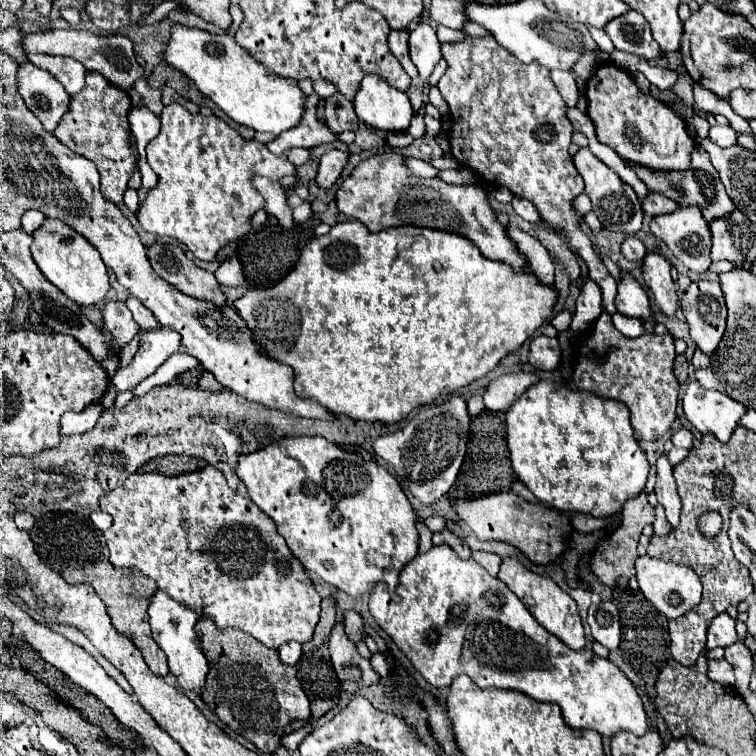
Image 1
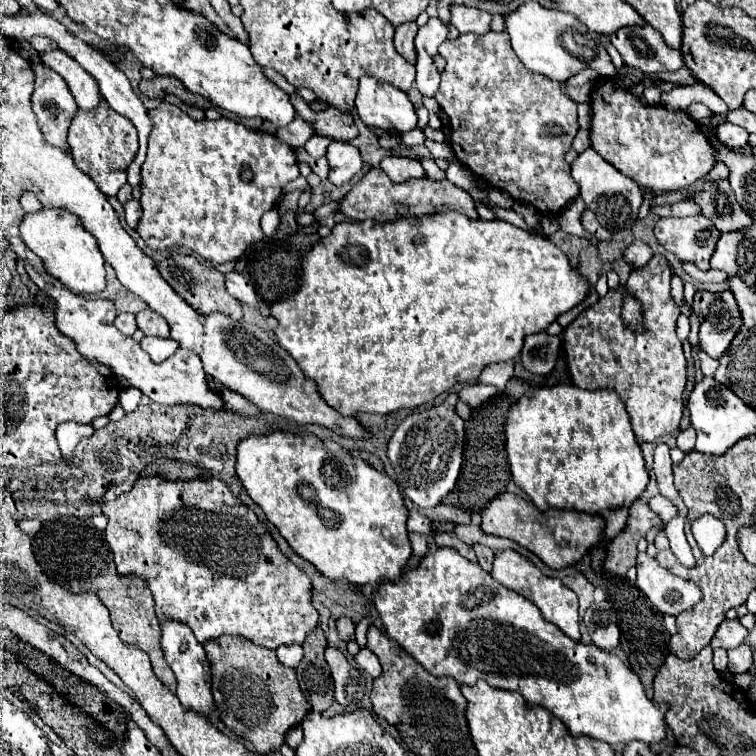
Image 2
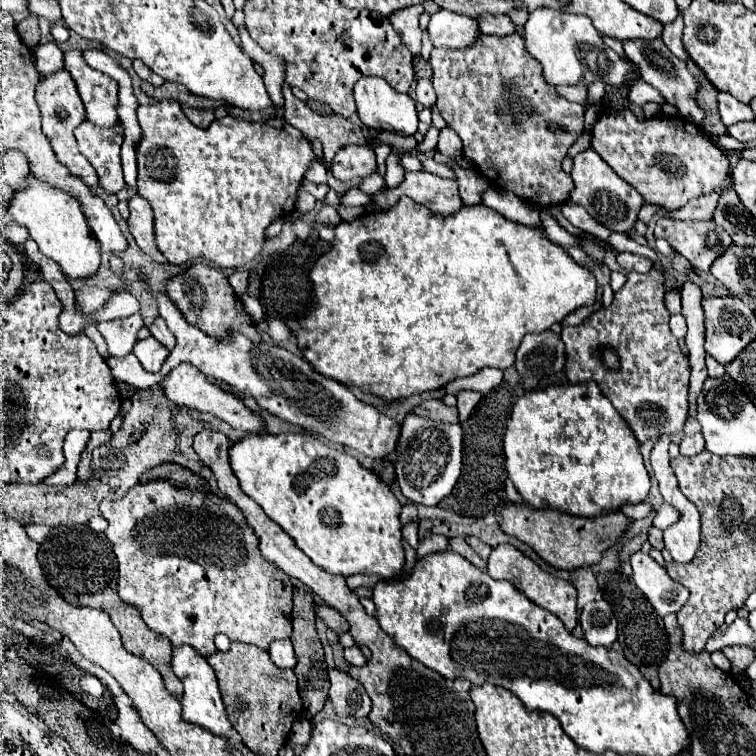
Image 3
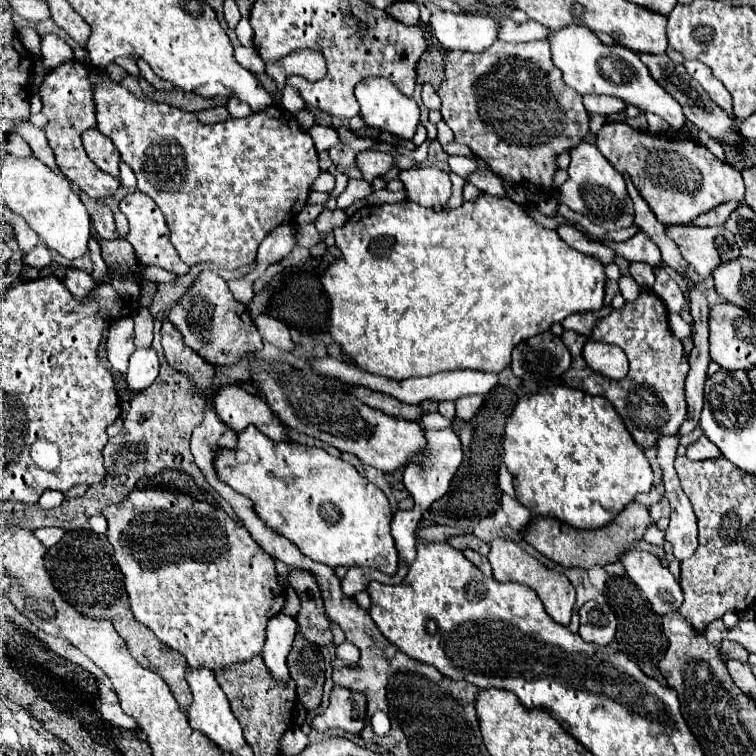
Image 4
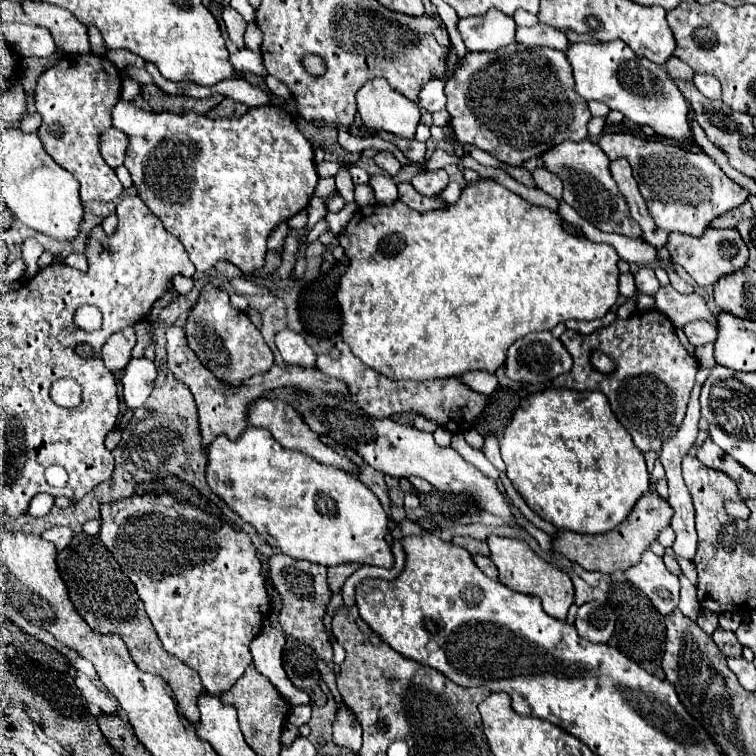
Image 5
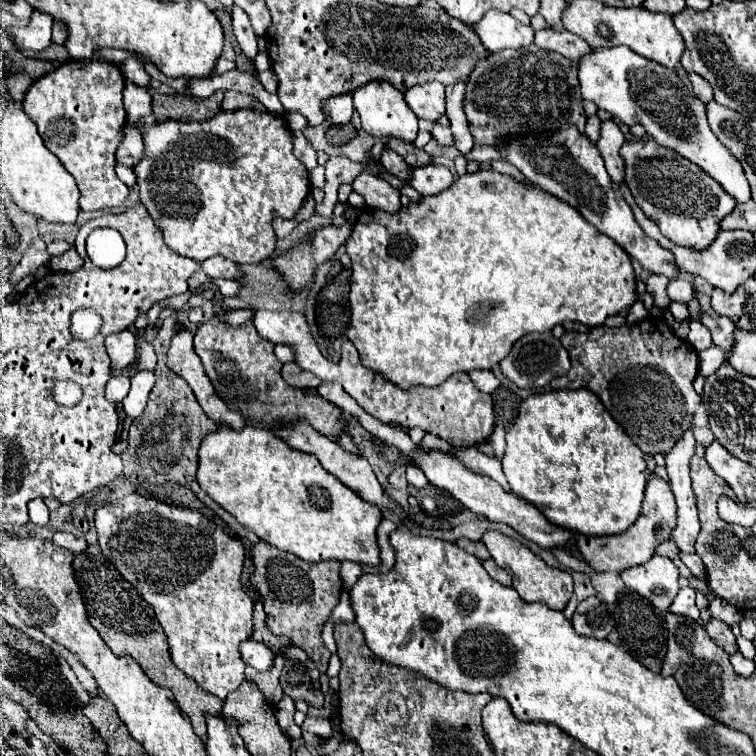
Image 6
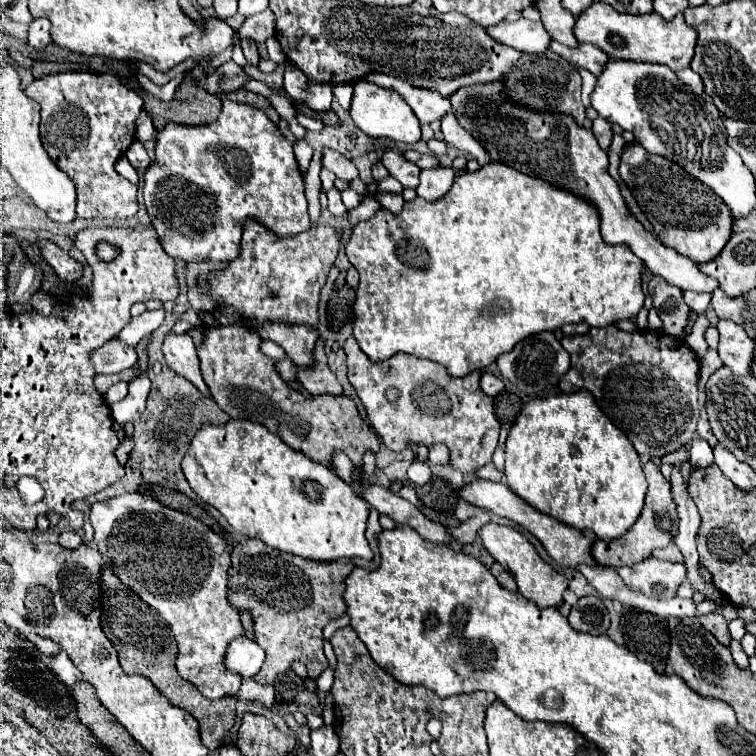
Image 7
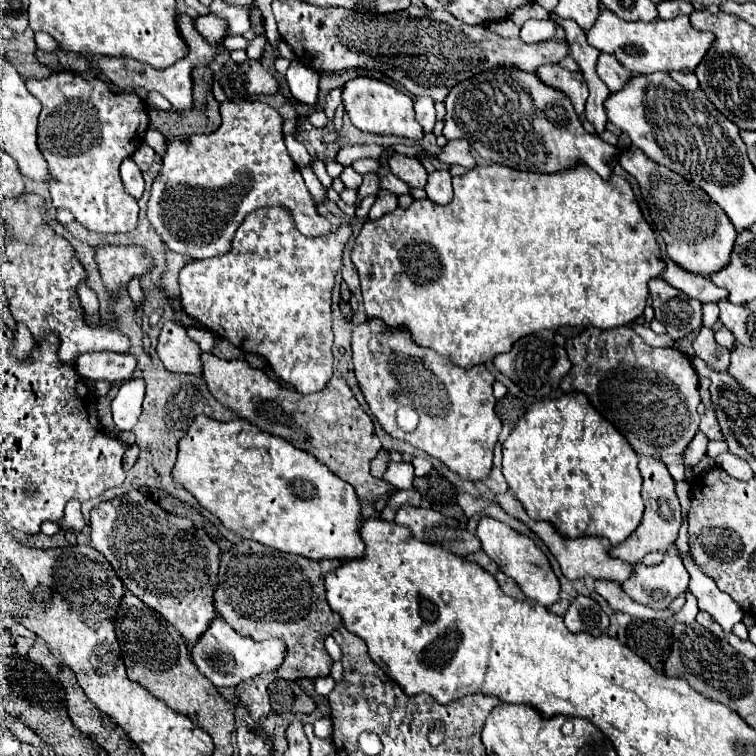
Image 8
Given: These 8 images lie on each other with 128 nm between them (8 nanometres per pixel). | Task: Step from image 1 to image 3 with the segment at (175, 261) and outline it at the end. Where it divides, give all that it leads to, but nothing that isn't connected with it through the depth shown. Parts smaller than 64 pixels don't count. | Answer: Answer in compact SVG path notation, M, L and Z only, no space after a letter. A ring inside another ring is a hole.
M194 262L190 268L186 268L182 274L176 274L166 280L166 292L174 300L174 304L184 310L184 316L190 324L196 324L202 332L208 332L210 336L226 336L230 330L236 330L244 336L248 336L252 342L260 342L260 334L256 332L254 320L246 314L240 298L234 294L228 278L216 270L210 268L204 262Z

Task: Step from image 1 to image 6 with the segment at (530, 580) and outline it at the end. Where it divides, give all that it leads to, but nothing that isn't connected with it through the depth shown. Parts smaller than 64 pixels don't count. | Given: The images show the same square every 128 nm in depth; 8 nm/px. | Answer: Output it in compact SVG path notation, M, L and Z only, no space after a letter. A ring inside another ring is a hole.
M490 530L484 534L484 544L488 546L490 556L496 560L496 564L500 568L504 568L506 572L510 572L512 576L512 588L520 594L522 600L526 602L542 602L552 610L564 610L570 596L572 596L572 576L566 570L554 570L552 566L548 566L542 558L538 558L532 550L528 550L524 544L520 544L518 540L512 540L508 536L502 536L496 530Z

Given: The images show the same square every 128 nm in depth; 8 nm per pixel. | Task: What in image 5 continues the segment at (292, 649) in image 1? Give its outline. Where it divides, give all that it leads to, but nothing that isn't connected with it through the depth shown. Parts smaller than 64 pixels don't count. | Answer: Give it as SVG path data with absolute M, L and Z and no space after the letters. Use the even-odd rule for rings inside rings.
M278 616L270 618L270 626L262 630L250 644L256 670L260 670L288 700L290 706L310 704L310 696L304 690L298 690L286 676L282 668L282 648L286 642L286 632L278 622Z

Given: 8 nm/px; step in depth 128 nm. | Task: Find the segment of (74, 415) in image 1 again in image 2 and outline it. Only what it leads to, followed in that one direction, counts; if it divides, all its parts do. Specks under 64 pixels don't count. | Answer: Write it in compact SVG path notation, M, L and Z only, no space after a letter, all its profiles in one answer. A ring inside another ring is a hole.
M62 422L56 428L56 436L58 436L58 446L62 450L64 456L70 456L74 446L80 442L80 438L88 438L92 436L92 424L78 424L78 422Z

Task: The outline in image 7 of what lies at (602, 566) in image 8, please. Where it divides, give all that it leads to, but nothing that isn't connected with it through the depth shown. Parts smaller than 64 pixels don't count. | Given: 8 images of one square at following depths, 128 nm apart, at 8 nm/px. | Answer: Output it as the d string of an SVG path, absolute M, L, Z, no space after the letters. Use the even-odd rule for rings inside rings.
M476 478L476 480L460 486L460 496L466 502L478 506L478 508L486 508L492 514L504 516L504 518L520 524L522 528L526 528L530 534L534 534L542 542L542 546L546 548L548 556L554 558L560 566L578 566L578 564L590 564L590 566L594 566L596 564L596 560L590 554L590 548L596 542L596 536L592 536L592 532L588 532L588 530L576 530L572 526L556 522L552 516L544 516L542 512L538 512L530 504L526 504L520 496L516 496L506 484L496 484L496 482L488 482L488 480Z

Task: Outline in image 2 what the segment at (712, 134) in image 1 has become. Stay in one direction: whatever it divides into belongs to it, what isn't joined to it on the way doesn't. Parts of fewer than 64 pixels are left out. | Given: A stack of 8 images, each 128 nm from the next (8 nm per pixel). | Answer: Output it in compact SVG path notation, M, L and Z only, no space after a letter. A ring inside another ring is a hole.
M722 122L716 128L716 138L728 148L744 148L748 144L748 132L736 124Z

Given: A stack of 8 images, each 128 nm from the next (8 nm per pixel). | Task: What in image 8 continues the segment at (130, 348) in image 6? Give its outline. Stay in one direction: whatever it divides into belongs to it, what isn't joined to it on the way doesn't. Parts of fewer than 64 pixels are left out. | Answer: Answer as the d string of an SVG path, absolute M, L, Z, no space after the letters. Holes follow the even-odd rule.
M86 352L78 356L76 370L96 382L96 380L128 380L136 370L136 358L132 354L118 354L118 352Z

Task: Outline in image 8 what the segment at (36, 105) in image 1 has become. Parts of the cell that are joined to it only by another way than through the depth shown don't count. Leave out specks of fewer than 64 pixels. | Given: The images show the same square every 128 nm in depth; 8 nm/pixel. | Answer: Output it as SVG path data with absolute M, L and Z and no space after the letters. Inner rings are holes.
M72 72L50 74L48 78L30 78L26 80L26 88L42 102L40 124L38 124L38 148L52 168L54 182L50 184L52 204L56 208L68 208L74 218L94 232L128 232L136 228L138 222L138 204L124 190L124 182L120 178L118 166L120 160L132 156L136 148L142 144L142 138L148 130L148 110L146 104L134 92L114 92L110 86L98 78L84 80Z

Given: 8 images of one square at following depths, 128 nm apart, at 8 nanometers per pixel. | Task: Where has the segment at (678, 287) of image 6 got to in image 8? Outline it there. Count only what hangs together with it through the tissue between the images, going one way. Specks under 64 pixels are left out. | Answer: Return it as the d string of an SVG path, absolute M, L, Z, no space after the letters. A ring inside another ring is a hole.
M702 304L702 324L708 324L708 328L712 328L712 324L718 320L718 308L716 304Z

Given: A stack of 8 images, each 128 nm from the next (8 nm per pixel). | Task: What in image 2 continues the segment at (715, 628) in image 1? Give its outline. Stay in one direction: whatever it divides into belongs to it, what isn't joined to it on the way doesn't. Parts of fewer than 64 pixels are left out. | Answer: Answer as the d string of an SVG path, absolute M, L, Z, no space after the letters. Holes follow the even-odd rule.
M724 620L718 626L710 646L712 648L726 648L726 650L730 650L730 648L740 646L746 636L748 636L748 630L738 620Z

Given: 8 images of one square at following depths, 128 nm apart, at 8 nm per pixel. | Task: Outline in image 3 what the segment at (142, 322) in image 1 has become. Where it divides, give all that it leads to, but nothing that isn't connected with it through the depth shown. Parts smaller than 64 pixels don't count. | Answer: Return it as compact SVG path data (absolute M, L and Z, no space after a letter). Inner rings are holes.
M160 316L152 322L152 326L150 326L150 334L152 334L156 340L160 340L168 350L172 350L172 348L174 348L174 344L176 344L174 334L172 334L172 332L170 332L170 328L166 326L164 318L160 318Z

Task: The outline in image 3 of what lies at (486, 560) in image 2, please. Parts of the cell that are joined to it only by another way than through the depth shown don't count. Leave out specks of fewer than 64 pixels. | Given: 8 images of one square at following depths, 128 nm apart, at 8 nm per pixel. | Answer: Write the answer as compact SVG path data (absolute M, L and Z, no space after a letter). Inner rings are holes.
M468 536L468 538L466 538L466 542L474 548L474 552L476 552L484 562L488 560L488 556L490 556L490 552L492 552L492 548L490 548L488 544L484 544L482 540L478 540L478 538L474 538L474 536Z

